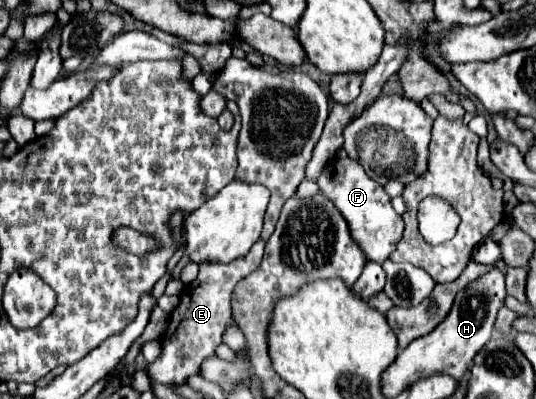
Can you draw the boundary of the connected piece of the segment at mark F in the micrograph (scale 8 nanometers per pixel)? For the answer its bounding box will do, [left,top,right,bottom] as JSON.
[318,150,404,264]

